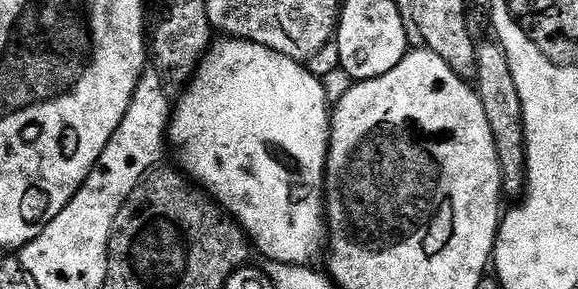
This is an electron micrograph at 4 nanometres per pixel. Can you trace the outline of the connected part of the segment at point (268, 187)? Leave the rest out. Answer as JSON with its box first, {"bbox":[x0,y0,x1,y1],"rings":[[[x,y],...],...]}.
{"bbox":[168,38,332,266],"rings":[[[218,38],[211,43],[197,70],[190,77],[182,96],[172,108],[172,119],[168,129],[168,144],[178,155],[177,167],[189,179],[197,182],[205,191],[209,192],[239,224],[242,231],[252,241],[253,247],[258,248],[267,256],[267,261],[276,264],[304,264],[307,266],[315,263],[318,255],[323,255],[324,245],[328,240],[328,225],[324,215],[326,210],[326,197],[323,185],[326,183],[326,159],[330,153],[330,118],[332,103],[326,97],[325,86],[319,77],[310,71],[305,63],[288,58],[284,54],[276,54],[268,46],[260,46],[256,42],[235,40],[233,38]]]}

